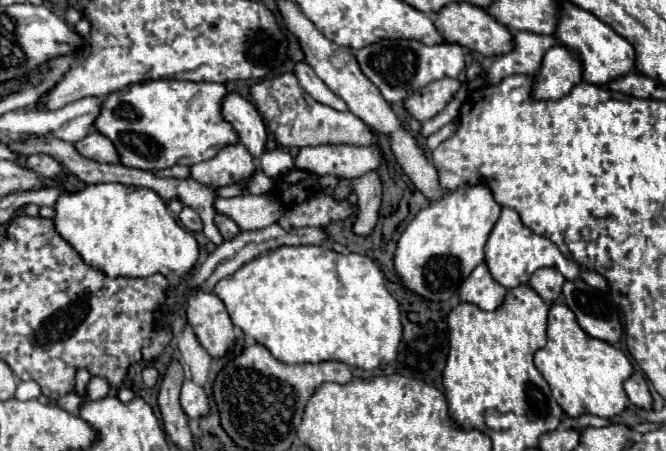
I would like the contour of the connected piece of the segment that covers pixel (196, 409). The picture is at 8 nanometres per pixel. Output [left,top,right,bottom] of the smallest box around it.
[180,380,210,418]

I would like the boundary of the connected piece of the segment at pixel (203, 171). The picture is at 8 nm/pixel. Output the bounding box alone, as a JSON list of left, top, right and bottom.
[192,144,256,188]

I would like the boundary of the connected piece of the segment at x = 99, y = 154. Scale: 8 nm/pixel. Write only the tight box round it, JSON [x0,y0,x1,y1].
[76,130,120,164]

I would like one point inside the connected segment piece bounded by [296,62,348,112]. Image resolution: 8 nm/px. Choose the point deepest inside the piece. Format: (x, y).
(308, 80)

